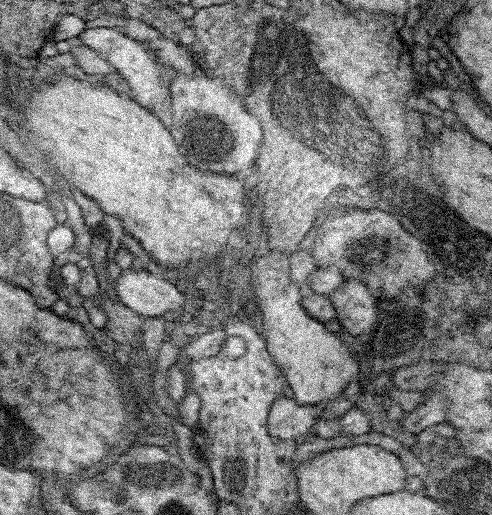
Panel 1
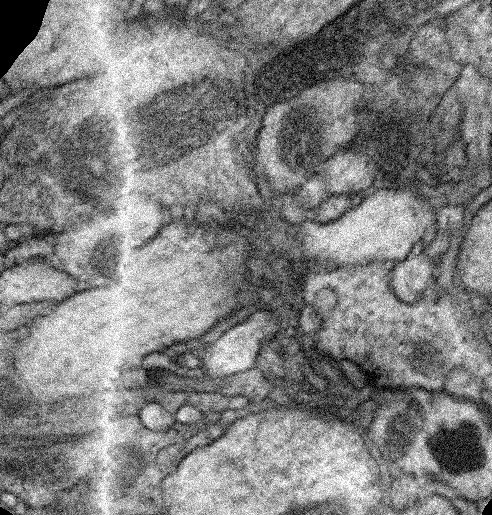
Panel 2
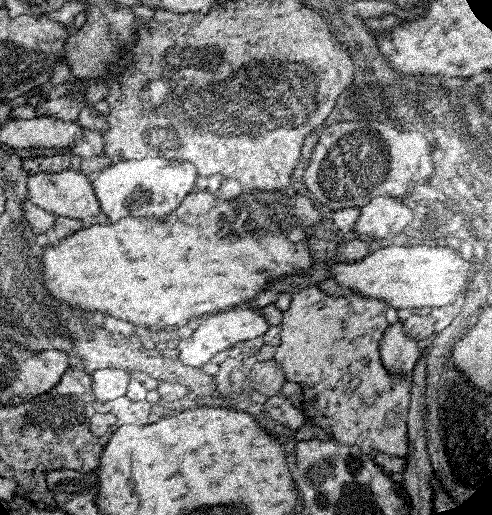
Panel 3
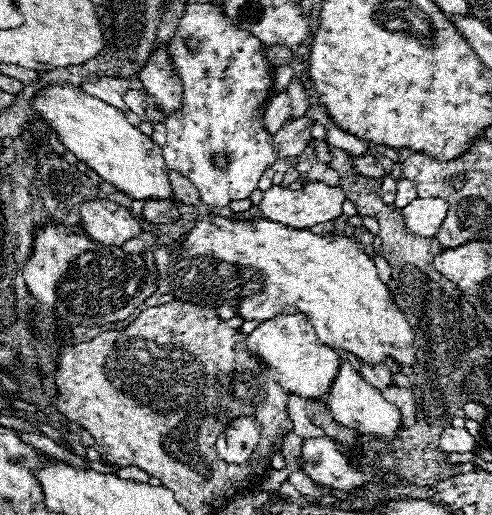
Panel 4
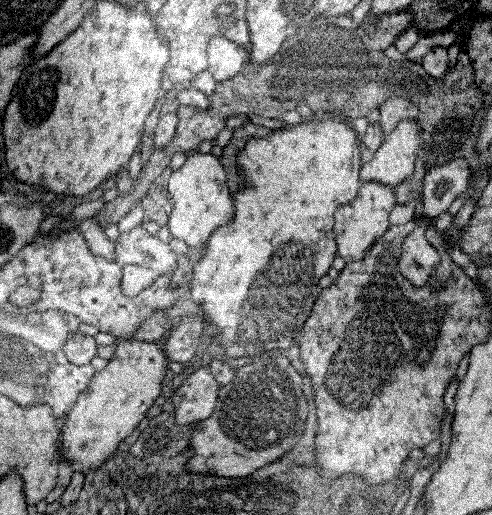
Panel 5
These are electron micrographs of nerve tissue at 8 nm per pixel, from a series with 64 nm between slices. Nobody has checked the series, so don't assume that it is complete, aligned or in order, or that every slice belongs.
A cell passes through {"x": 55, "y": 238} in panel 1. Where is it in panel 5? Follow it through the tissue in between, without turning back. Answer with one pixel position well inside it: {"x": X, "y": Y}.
{"x": 225, "y": 59}

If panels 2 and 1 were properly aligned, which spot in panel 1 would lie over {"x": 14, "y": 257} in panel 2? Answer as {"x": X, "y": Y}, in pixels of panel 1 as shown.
{"x": 163, "y": 47}

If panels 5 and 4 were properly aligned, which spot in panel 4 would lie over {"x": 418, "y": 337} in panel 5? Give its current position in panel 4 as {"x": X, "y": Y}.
{"x": 175, "y": 434}

